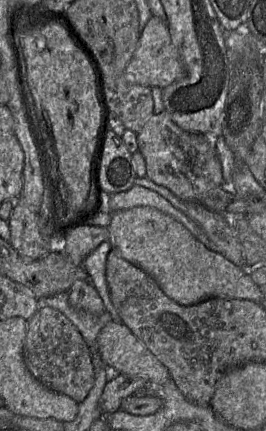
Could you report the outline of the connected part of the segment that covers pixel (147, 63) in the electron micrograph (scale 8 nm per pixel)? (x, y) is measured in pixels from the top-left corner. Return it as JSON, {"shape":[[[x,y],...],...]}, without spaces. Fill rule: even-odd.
{"shape":[[[151,16],[143,28],[136,50],[123,72],[128,81],[149,88],[165,88],[185,76],[185,68],[179,52],[173,44],[167,22]]]}

